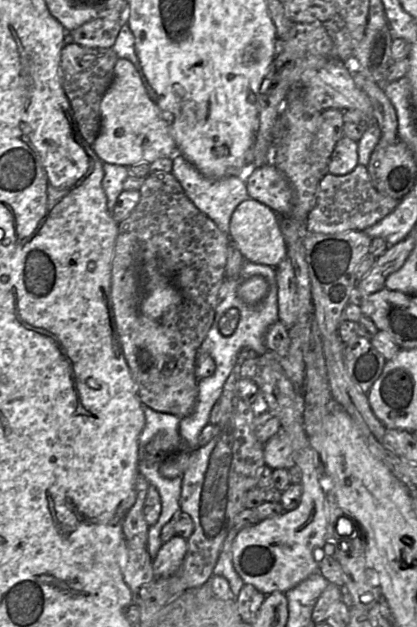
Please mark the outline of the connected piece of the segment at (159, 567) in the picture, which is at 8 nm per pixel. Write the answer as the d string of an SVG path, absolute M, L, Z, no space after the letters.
M175 536L164 543L157 556L152 560L156 580L176 574L183 564L187 549L187 540L180 536Z

